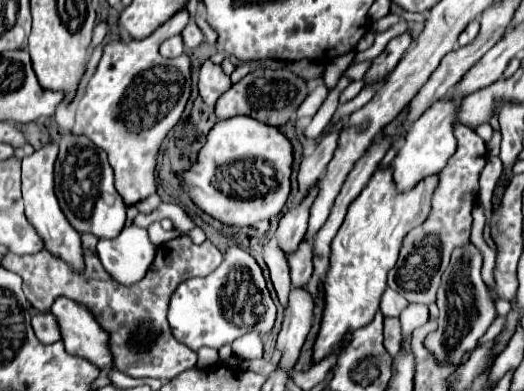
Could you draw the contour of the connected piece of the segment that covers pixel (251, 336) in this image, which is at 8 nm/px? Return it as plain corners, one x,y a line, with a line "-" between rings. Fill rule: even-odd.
251,330
243,336
239,336
235,342
233,342
233,352
245,360
253,360
253,358
261,358
263,354
263,342
261,342
261,336

